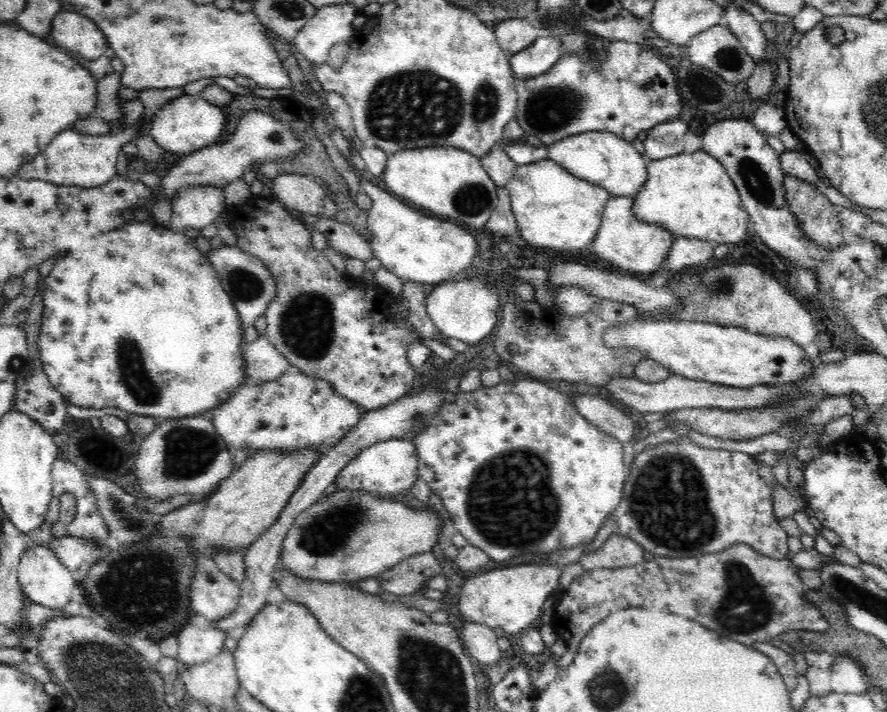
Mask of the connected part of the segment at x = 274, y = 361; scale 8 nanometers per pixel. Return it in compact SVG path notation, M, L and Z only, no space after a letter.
M265 336L247 344L243 356L248 379L257 384L276 380L292 368L288 360L272 347Z

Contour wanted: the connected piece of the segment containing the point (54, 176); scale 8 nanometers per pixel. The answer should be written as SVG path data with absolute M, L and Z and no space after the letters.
M142 119L138 120L137 124L126 128L123 132L116 132L116 135L94 135L83 134L72 127L64 129L64 132L60 131L49 143L45 146L30 162L23 164L18 170L18 176L26 180L43 180L49 183L65 187L77 186L84 188L94 188L106 184L109 180L114 178L116 172L118 172L118 162L116 157L120 154L120 150L123 144L130 142L138 138L137 132L142 124Z

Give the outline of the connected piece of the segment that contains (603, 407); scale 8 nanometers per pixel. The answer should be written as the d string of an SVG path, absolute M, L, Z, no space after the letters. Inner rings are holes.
M582 394L574 396L573 403L576 410L589 423L596 425L605 433L611 434L622 445L626 442L634 442L632 419L626 412L623 413L608 403L605 398L598 395Z

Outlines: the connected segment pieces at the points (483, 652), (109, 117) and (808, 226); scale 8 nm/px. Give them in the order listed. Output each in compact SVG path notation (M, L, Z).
M465 620L465 623L463 624L463 628L461 629L461 636L462 640L464 642L464 646L467 650L467 653L472 656L472 658L476 658L478 660L480 666L483 668L488 668L495 663L498 663L500 658L504 656L504 653L506 653L507 656L510 656L515 658L514 662L520 662L522 661L522 658L515 656L513 654L510 654L509 652L502 652L500 649L500 646L498 645L498 639L496 635L494 635L494 629L490 628L489 626L486 626L485 624L476 624L475 622L468 622Z
M122 71L106 74L97 82L97 101L94 116L102 118L106 123L119 123L124 118L119 102L122 89Z
M784 176L783 185L788 206L800 228L803 228L803 233L811 242L826 250L832 250L832 248L838 248L840 244L844 244L844 231L840 231L842 223L835 206L817 189L815 183L800 180L795 176Z

